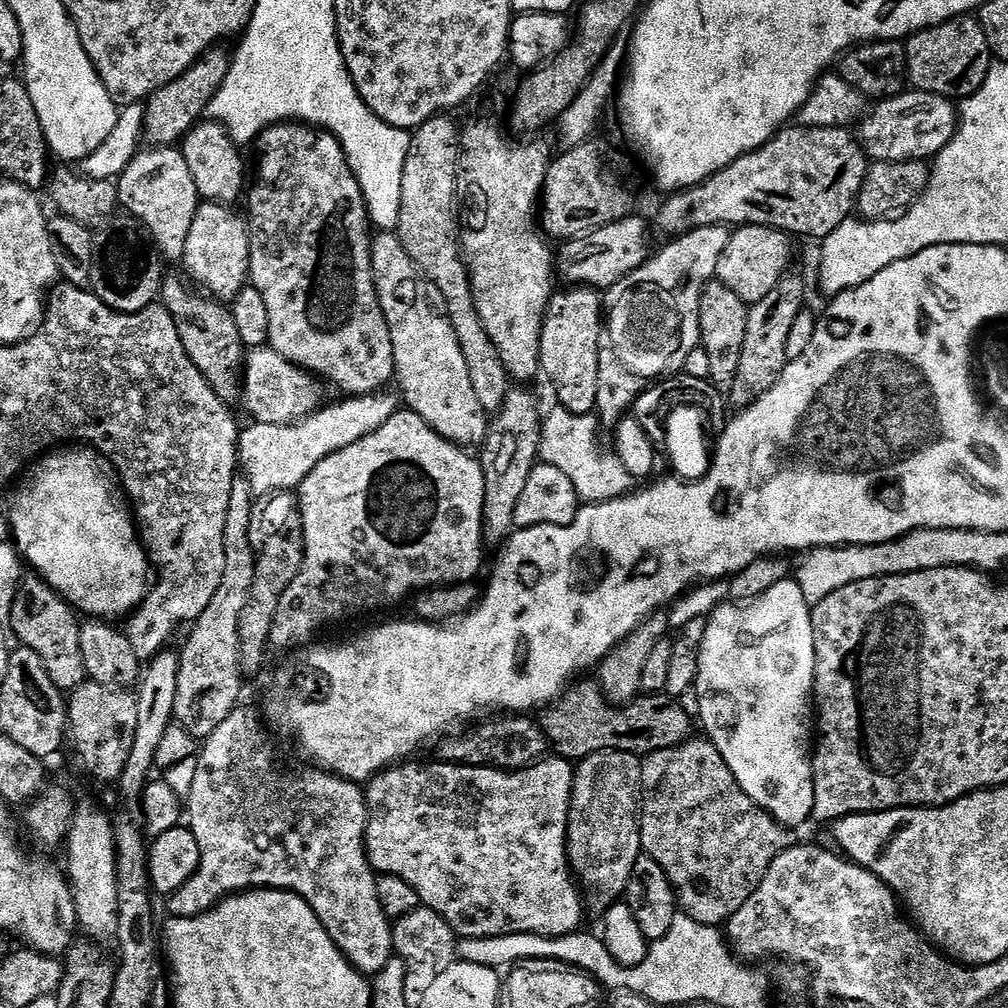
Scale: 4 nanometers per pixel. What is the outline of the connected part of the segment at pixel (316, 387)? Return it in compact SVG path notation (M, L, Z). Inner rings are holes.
M271 346L253 348L247 353L242 369L242 405L257 424L295 424L305 420L325 403L323 387L311 372L282 358Z

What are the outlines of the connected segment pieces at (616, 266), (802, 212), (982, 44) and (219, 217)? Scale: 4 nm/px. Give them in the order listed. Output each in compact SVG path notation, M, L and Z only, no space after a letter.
M639 214L622 218L618 222L610 222L610 226L602 226L593 232L586 232L582 236L575 236L559 249L554 260L554 268L565 280L568 286L587 286L597 290L607 290L616 285L623 276L628 276L638 270L648 261L652 248L650 224Z
M785 126L776 133L772 139L767 140L758 150L748 152L742 158L738 158L730 166L726 166L718 174L714 174L710 178L706 178L700 184L695 184L693 188L686 188L678 192L673 192L667 197L668 200L656 212L656 224L654 220L654 228L657 233L668 236L664 238L675 238L685 236L687 232L693 232L699 228L709 228L710 226L743 226L746 224L757 224L758 226L766 226L767 228L777 228L780 232L787 232L789 237L809 236L815 242L822 242L830 234L834 234L834 230L838 230L838 226L842 226L842 222L846 222L857 211L860 191L864 185L864 179L870 167L870 157L864 151L859 139L855 135L852 136L847 127L838 128L805 128L803 126Z
M975 15L955 16L945 24L936 24L923 32L914 32L907 37L908 49L908 78L911 87L918 92L929 92L949 98L967 98L976 93L986 82L986 74L992 69L994 57L992 47L984 33L979 19Z
M215 202L201 203L194 214L194 223L190 225L190 235L186 238L186 250L182 267L183 275L197 289L221 301L231 302L250 280L250 238L248 237L248 222L227 204Z

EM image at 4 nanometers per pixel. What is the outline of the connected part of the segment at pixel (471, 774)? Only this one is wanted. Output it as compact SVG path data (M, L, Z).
M552 754L526 768L515 770L451 762L412 763L416 762L401 762L389 766L366 784L368 829L364 835L364 847L368 849L368 861L377 873L397 876L410 882L410 886L418 890L421 905L433 908L456 931L457 937L463 939L465 936L468 940L492 940L495 936L511 938L518 934L526 934L529 938L570 936L583 925L580 923L584 920L584 912L586 913L586 900L578 887L572 866L568 863L568 815L572 805L572 783L576 777L573 761Z

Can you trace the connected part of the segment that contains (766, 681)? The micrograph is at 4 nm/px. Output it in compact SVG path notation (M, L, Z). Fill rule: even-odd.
M789 578L778 582L778 586L770 586L766 594L747 602L722 602L707 617L703 625L704 637L698 640L700 654L700 669L696 679L694 697L700 707L700 720L704 723L703 735L712 741L712 745L722 754L726 766L734 774L738 786L742 786L744 793L762 810L766 810L779 824L789 830L796 830L799 824L813 819L814 810L814 774L812 773L812 757L810 749L814 744L814 689L816 686L816 655L814 654L814 626L812 625L812 608L807 598L802 594L800 585L795 579Z

